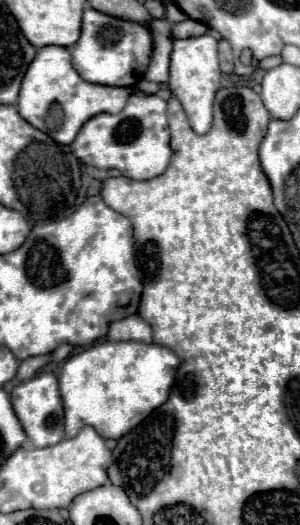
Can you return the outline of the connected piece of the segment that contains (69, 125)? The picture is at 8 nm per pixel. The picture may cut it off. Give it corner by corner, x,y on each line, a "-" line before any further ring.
44,46
26,70
16,106
20,116
34,128
46,132
58,144
70,144
86,120
100,112
118,114
130,94
130,88
100,86
82,80
72,68
72,56
64,46

